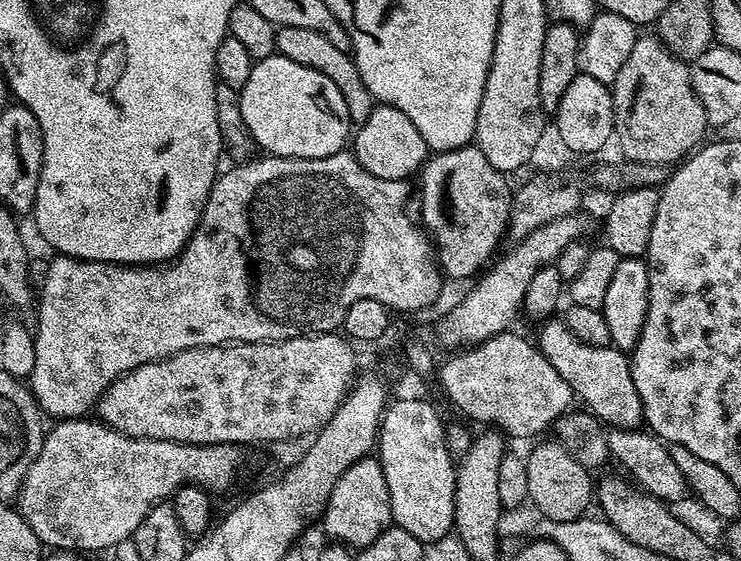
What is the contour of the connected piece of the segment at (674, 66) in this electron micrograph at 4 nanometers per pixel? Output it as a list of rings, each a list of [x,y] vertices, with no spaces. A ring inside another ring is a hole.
[[[655,35],[637,37],[610,87],[615,108],[613,135],[620,142],[625,161],[672,166],[701,147],[709,123],[693,90],[691,69]]]

